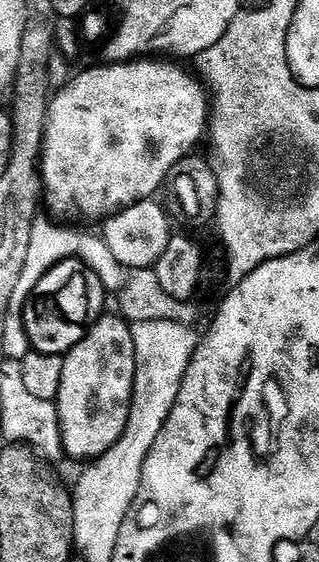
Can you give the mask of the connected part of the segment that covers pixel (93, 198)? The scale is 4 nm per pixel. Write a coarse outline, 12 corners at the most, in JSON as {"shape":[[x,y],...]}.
{"shape":[[165,58],[49,102],[43,200],[104,221],[156,197],[211,96]]}

